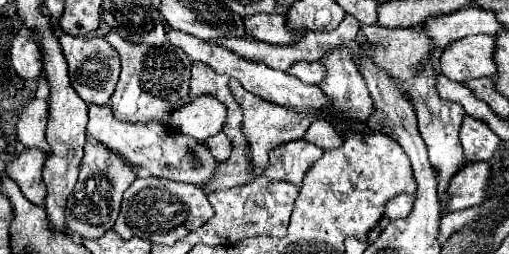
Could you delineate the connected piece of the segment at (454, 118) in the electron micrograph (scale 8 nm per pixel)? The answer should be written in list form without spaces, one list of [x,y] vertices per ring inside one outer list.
[[[425,68],[423,72],[419,72],[415,78],[403,82],[403,88],[407,88],[411,102],[417,110],[417,122],[419,122],[419,132],[427,144],[429,150],[429,162],[437,172],[437,194],[439,194],[439,202],[441,206],[447,204],[447,188],[451,182],[451,176],[455,176],[459,172],[459,168],[463,168],[467,164],[463,148],[461,148],[461,140],[459,140],[459,128],[461,122],[465,118],[463,106],[455,104],[455,102],[447,102],[441,100],[437,96],[435,90],[435,70],[433,68]]]

